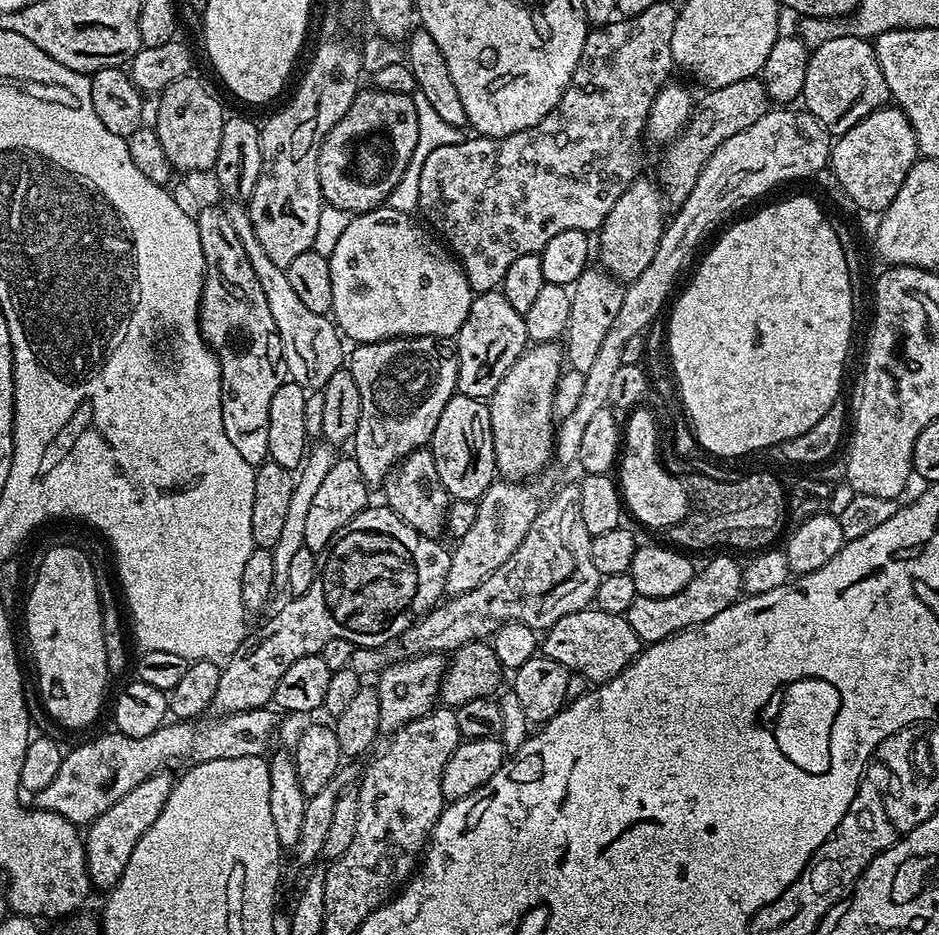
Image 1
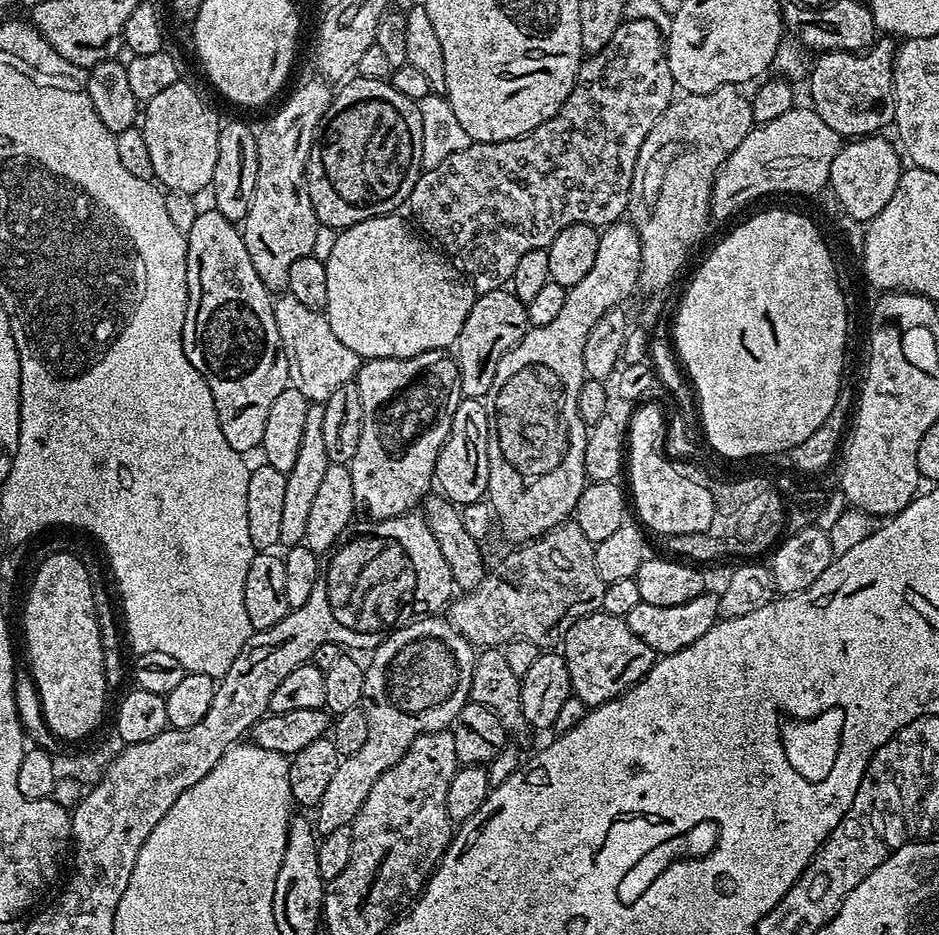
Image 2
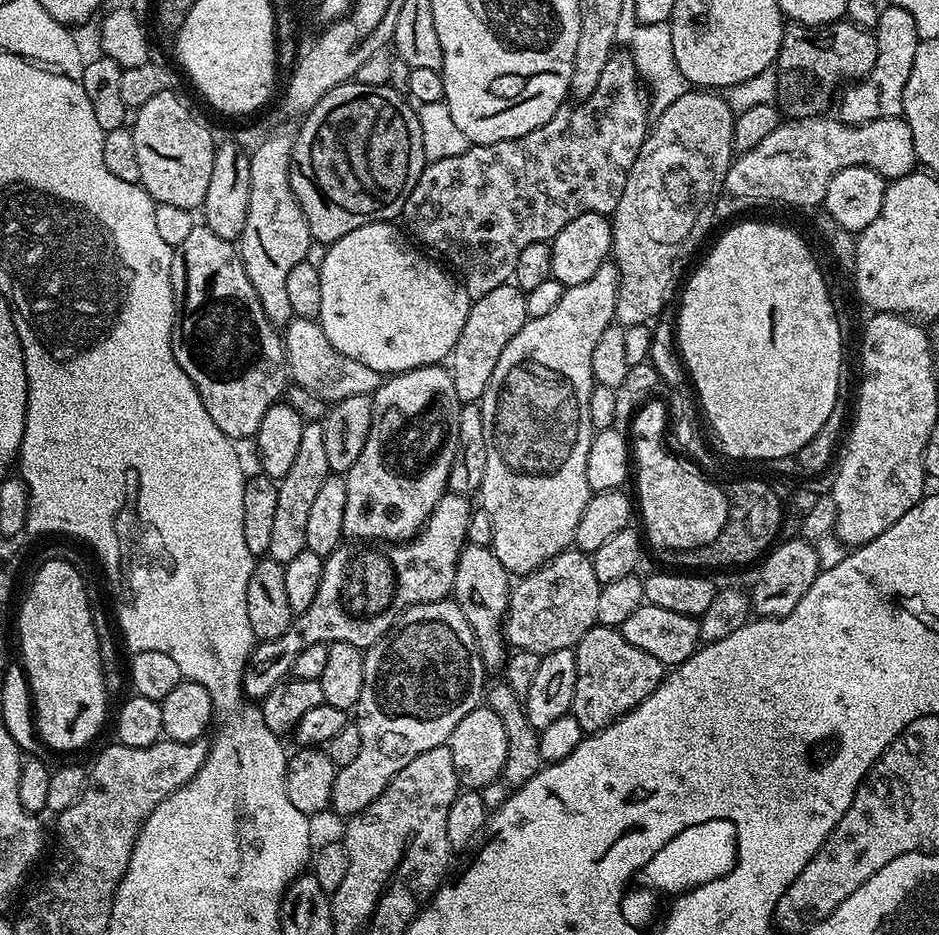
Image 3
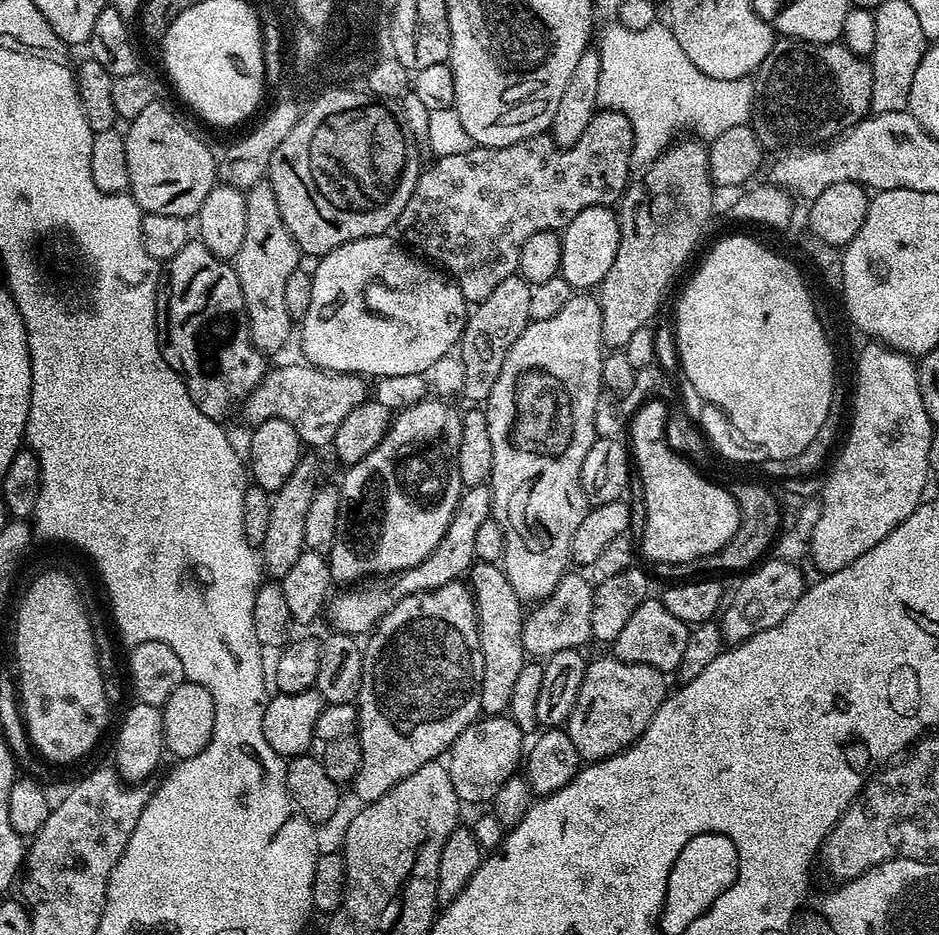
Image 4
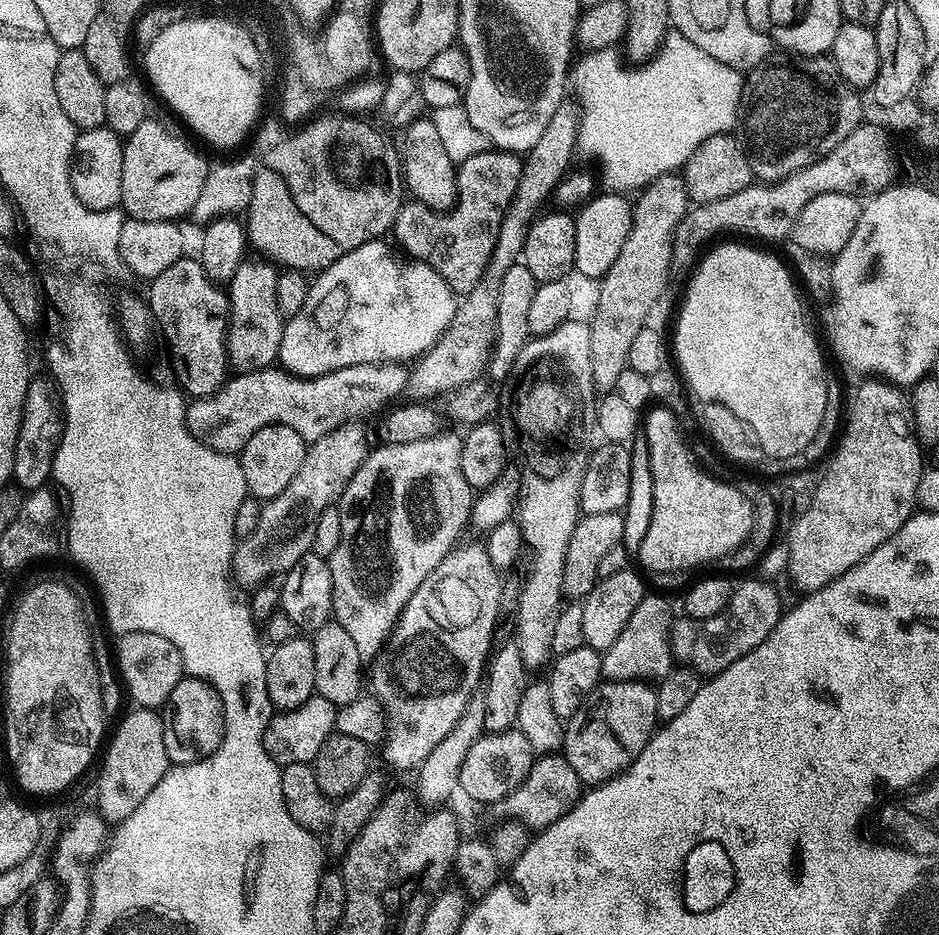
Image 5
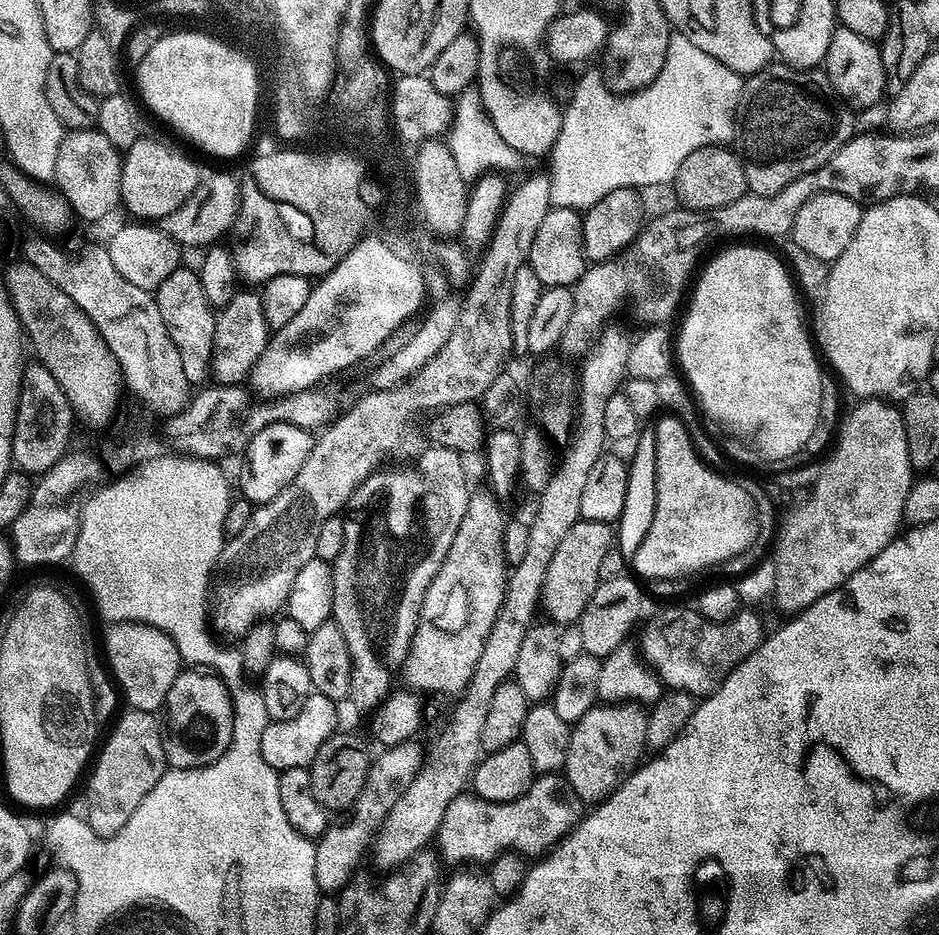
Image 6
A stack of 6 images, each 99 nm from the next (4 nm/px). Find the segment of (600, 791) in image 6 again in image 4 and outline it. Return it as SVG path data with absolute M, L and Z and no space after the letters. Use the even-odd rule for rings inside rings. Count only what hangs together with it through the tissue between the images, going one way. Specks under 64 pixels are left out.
M611 654L600 656L597 660L589 659L588 669L582 678L582 690L578 690L578 702L574 702L574 710L566 725L570 742L574 742L574 750L578 750L581 761L605 760L628 749L646 730L646 726L650 726L662 702L668 699L670 687L664 680L667 680L665 673L654 666L622 662Z

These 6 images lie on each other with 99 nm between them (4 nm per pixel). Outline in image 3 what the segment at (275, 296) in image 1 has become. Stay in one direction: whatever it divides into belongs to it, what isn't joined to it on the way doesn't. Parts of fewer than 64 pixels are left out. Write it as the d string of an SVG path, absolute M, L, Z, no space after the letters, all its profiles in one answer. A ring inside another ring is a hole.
M293 317L291 323L285 325L282 339L291 379L325 403L333 404L350 397L372 395L384 381L380 372L335 350L326 338L319 321Z

